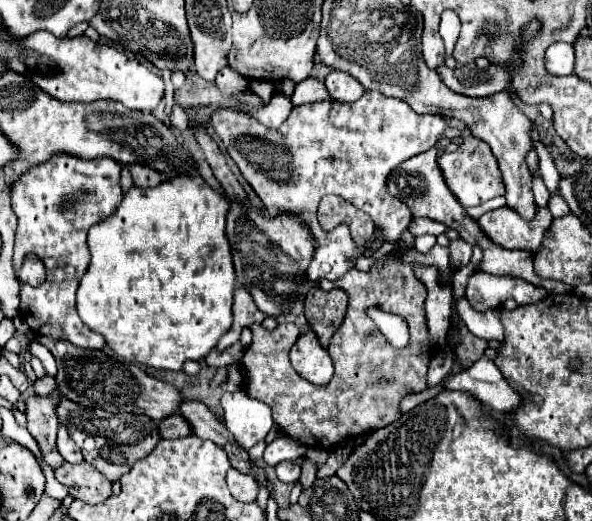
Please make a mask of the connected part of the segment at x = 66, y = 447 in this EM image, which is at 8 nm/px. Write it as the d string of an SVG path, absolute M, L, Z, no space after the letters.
M59 424L59 430L57 430L57 448L59 448L61 456L63 456L67 462L75 462L75 464L83 462L83 454L81 454L81 450L77 448L77 444L71 440L65 424Z

